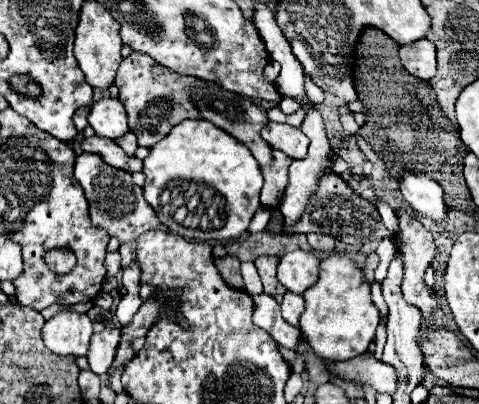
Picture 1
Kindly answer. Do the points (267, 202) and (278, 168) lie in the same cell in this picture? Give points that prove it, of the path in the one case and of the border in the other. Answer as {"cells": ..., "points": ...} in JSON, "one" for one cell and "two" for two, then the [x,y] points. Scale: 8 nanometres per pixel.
{"cells":"one","points":[[270,183]]}

